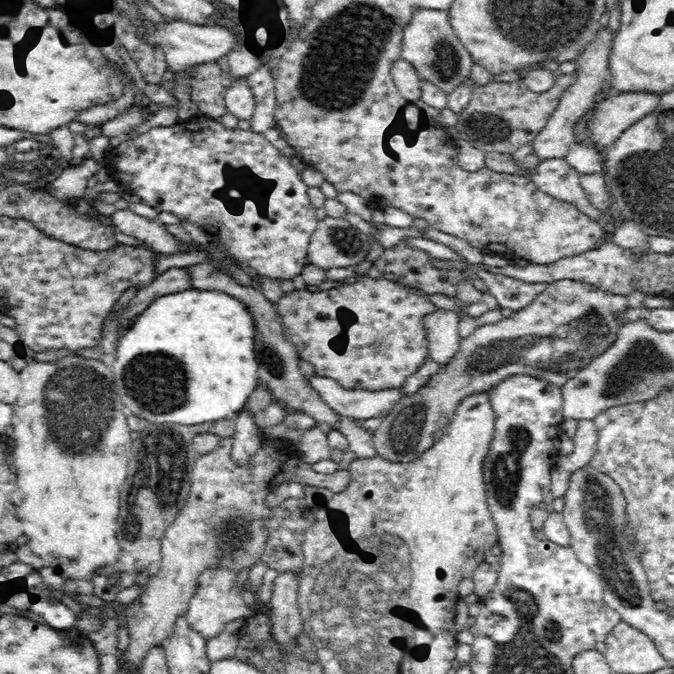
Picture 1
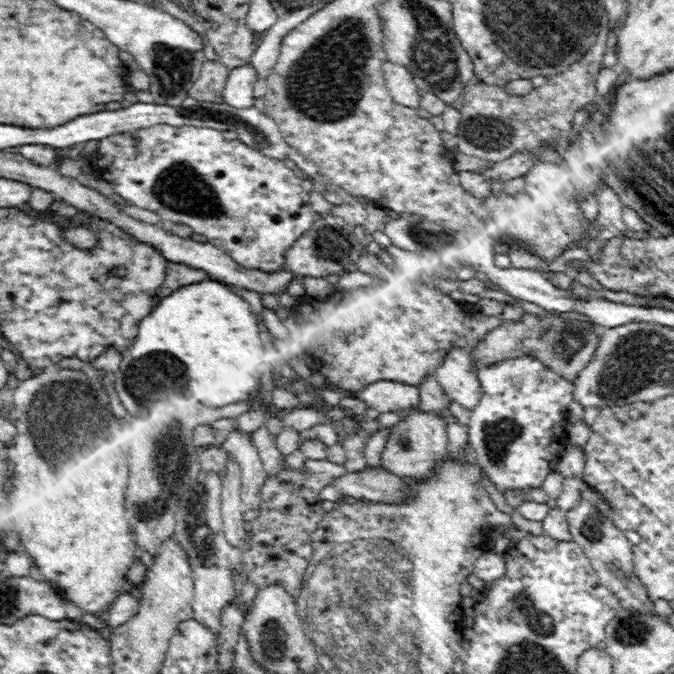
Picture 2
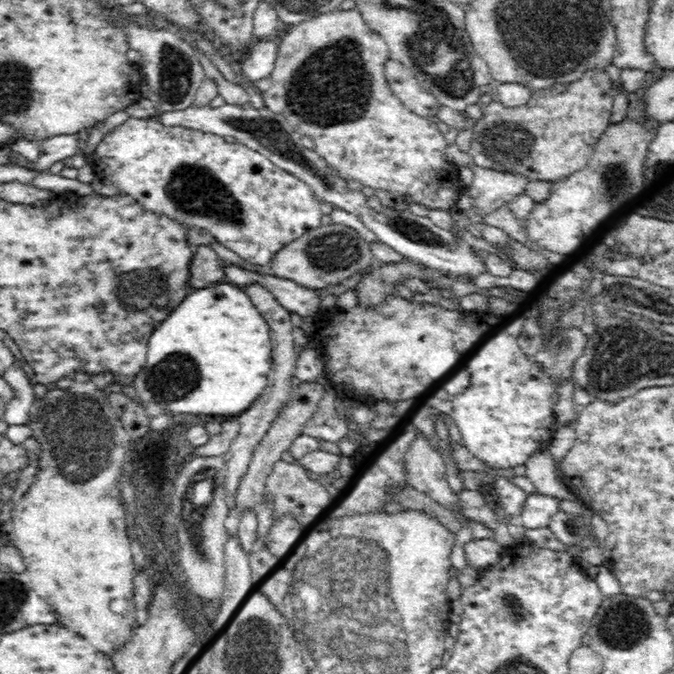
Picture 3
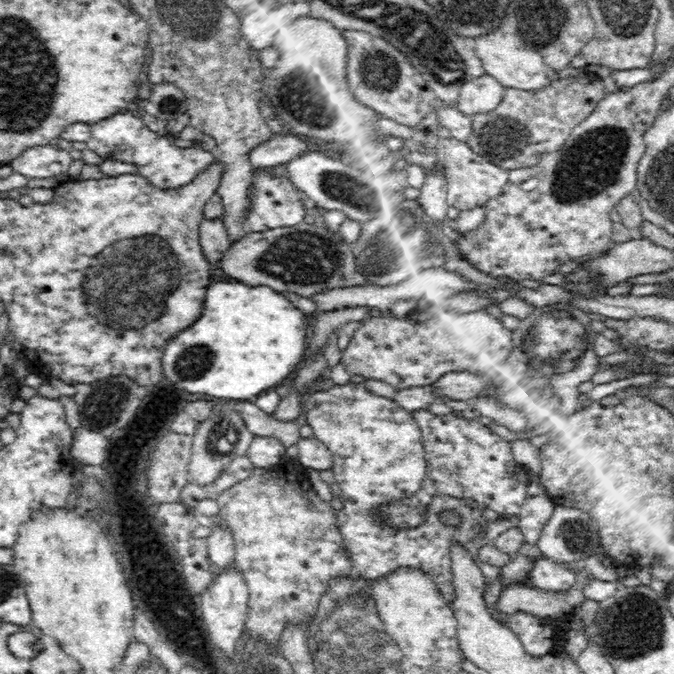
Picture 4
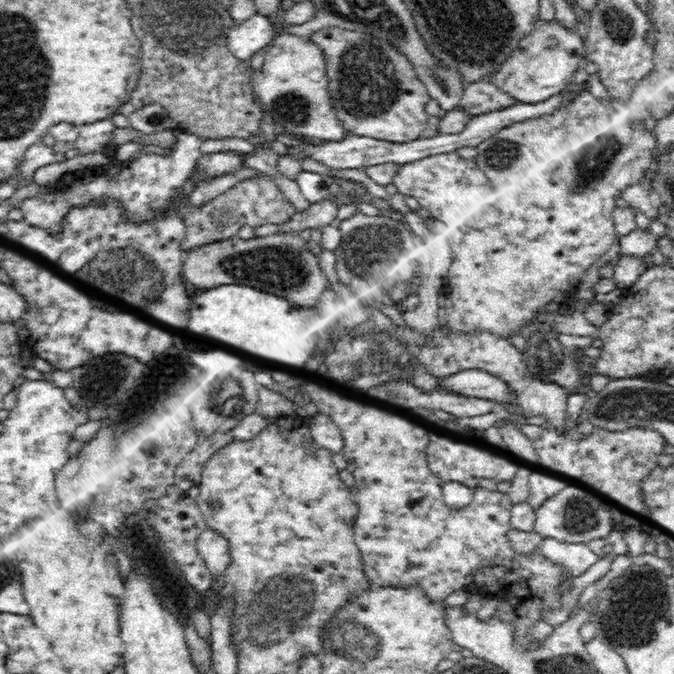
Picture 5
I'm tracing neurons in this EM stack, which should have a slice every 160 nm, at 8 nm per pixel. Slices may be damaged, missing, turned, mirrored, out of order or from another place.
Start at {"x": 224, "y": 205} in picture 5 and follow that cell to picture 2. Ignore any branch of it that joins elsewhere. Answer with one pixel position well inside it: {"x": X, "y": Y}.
{"x": 178, "y": 275}

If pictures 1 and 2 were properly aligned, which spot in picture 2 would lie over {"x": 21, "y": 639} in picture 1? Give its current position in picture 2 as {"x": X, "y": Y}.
{"x": 25, "y": 636}

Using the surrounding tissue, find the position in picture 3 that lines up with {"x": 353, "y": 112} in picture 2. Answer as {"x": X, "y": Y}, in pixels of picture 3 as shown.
{"x": 362, "y": 114}

